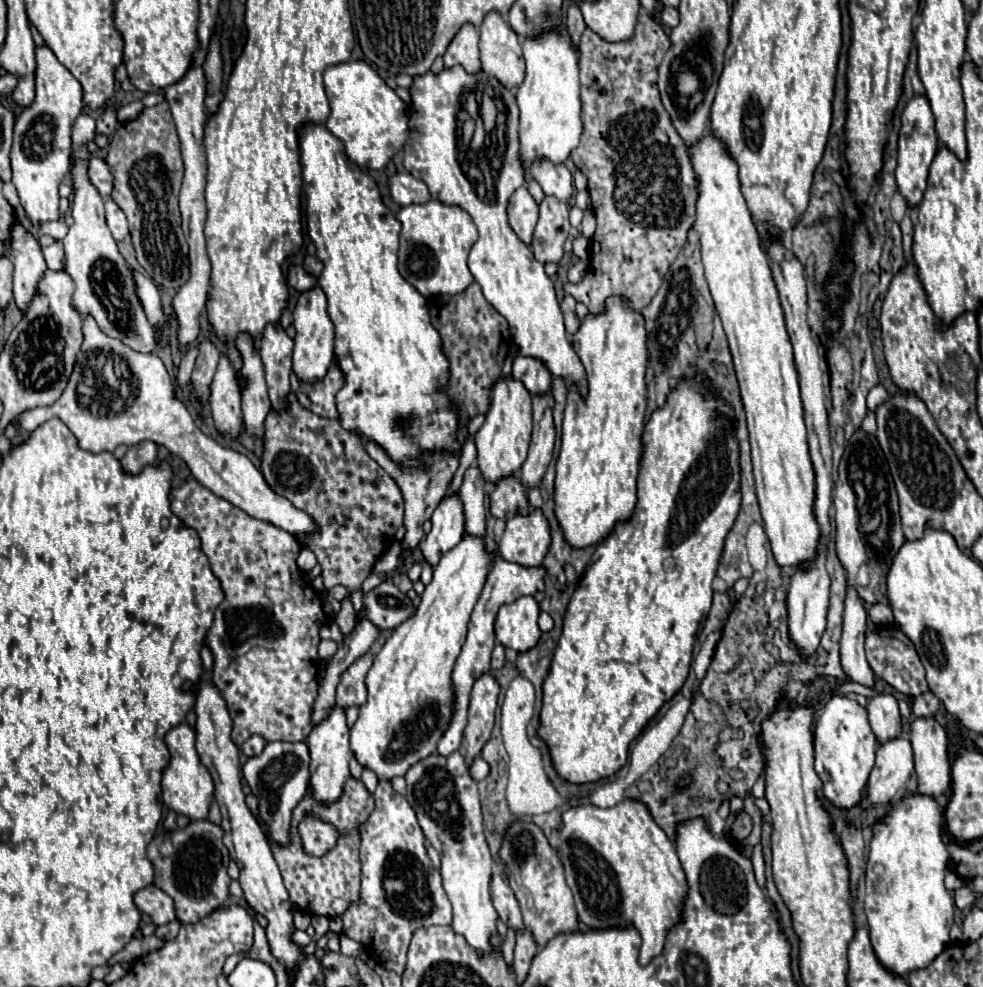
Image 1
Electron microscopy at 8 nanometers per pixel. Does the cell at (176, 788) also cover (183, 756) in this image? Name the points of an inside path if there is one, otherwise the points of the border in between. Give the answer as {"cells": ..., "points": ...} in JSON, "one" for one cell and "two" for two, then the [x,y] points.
{"cells":"one","points":[[192,759]]}

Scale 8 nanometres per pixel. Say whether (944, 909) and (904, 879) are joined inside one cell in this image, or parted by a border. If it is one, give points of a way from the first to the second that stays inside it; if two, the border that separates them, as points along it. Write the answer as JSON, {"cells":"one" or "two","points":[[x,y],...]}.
{"cells":"one","points":[[937,895]]}

